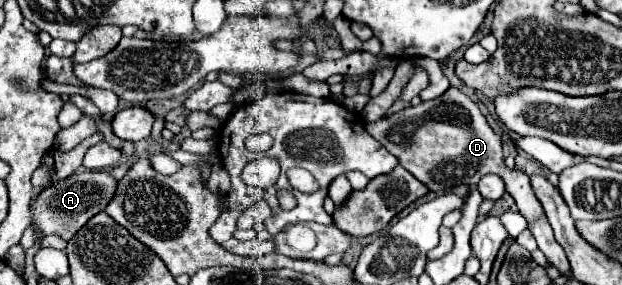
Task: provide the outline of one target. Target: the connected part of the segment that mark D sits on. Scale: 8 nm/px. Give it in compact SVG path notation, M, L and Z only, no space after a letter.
M451 86L443 96L429 102L421 102L419 106L423 108L405 108L379 122L365 124L365 128L377 142L387 148L387 152L391 152L399 160L405 170L409 170L433 192L441 192L459 184L471 186L477 184L479 178L485 174L497 174L505 180L507 192L515 198L519 212L527 220L535 220L543 214L539 200L531 192L529 176L503 166L501 138L491 130L485 116L467 94Z

